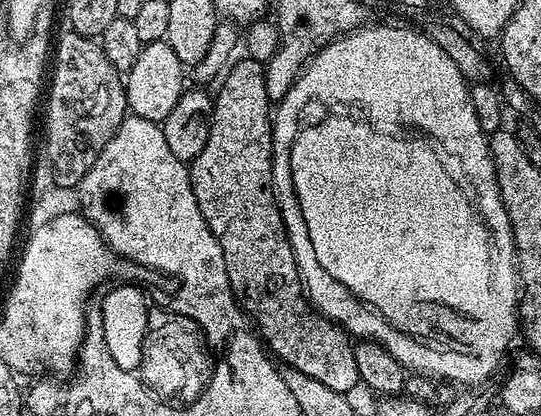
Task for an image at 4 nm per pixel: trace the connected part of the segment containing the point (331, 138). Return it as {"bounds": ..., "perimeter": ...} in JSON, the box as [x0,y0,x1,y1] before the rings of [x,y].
{"bounds":[271,24,520,388],"perimeter":[[[364,24],[358,30],[351,31],[350,34],[341,34],[331,41],[328,46],[321,48],[315,53],[314,58],[308,61],[307,65],[299,72],[295,79],[293,88],[283,99],[278,102],[273,110],[273,121],[271,124],[271,135],[273,136],[273,176],[271,177],[271,186],[275,190],[275,199],[279,205],[279,211],[283,217],[283,223],[287,229],[287,235],[291,241],[291,247],[297,260],[299,272],[323,272],[323,270],[300,270],[303,266],[327,266],[329,262],[329,278],[327,276],[304,276],[303,288],[307,295],[307,301],[311,303],[314,309],[318,310],[323,317],[328,318],[330,322],[335,322],[341,329],[359,340],[376,342],[381,344],[388,352],[399,361],[408,371],[416,370],[419,374],[428,374],[431,378],[444,378],[447,382],[460,382],[463,388],[475,388],[479,386],[479,380],[483,374],[487,374],[495,361],[504,361],[505,352],[511,346],[511,341],[517,338],[520,333],[516,325],[516,265],[517,255],[515,252],[515,237],[513,228],[509,220],[509,212],[505,212],[505,204],[499,195],[499,185],[495,175],[495,165],[491,159],[491,148],[489,145],[489,135],[481,128],[477,121],[477,112],[473,112],[473,100],[471,99],[471,86],[467,79],[461,76],[461,68],[453,64],[453,59],[448,56],[429,36],[424,34],[422,29],[415,28],[410,30],[407,26],[371,26]]]}

